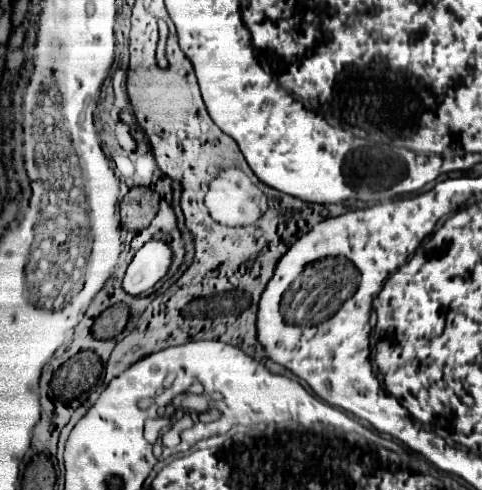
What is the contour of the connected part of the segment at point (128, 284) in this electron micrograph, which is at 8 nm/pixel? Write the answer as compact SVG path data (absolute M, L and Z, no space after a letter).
M149 240L141 250L137 250L131 260L127 274L123 278L123 288L139 296L145 290L153 288L169 270L173 262L173 250L167 240Z

